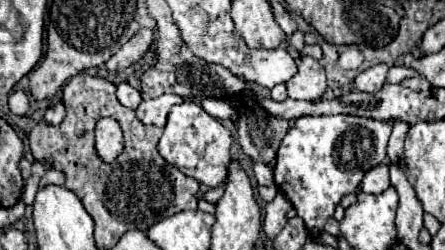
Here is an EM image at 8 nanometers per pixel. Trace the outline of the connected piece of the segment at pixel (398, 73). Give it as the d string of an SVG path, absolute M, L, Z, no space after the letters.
M391 67L387 83L401 83L403 79L411 77L417 77L415 69L409 69L409 67Z

